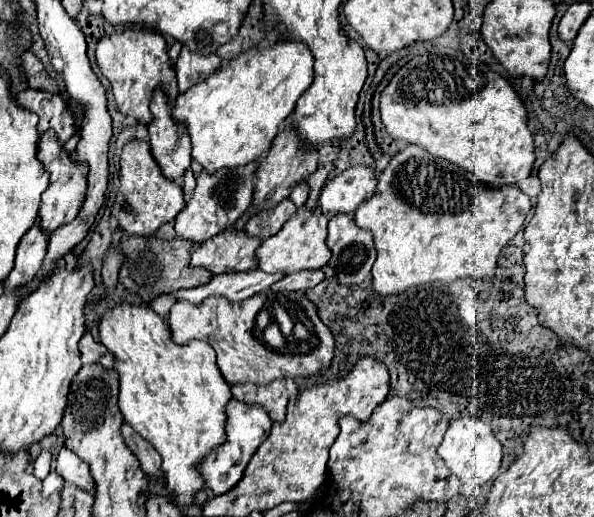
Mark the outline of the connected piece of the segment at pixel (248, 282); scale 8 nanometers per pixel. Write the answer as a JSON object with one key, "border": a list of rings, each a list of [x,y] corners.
{"border":[[[253,268],[253,270],[247,270],[247,272],[219,274],[209,284],[203,284],[203,286],[197,286],[197,288],[189,288],[189,290],[181,290],[181,292],[173,292],[173,296],[177,300],[187,300],[187,302],[199,304],[199,302],[203,302],[205,298],[209,298],[213,294],[221,294],[227,300],[239,302],[239,300],[251,298],[253,294],[273,286],[275,282],[279,282],[283,278],[285,278],[285,272],[267,274],[261,268]]]}

